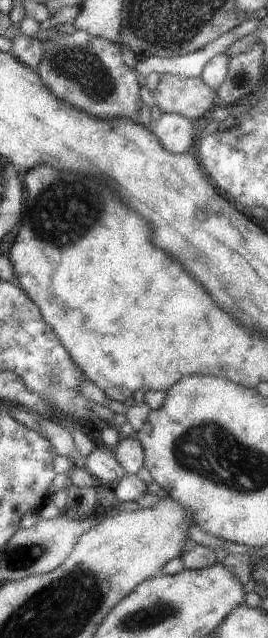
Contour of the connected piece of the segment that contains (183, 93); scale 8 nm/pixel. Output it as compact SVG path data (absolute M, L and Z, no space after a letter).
M162 75L151 94L159 112L177 113L192 121L208 115L218 103L215 90L200 76Z

